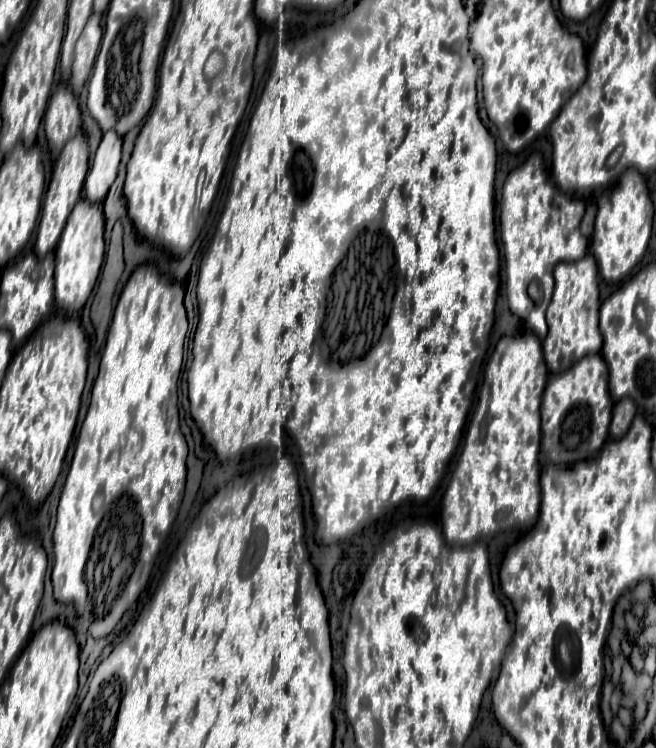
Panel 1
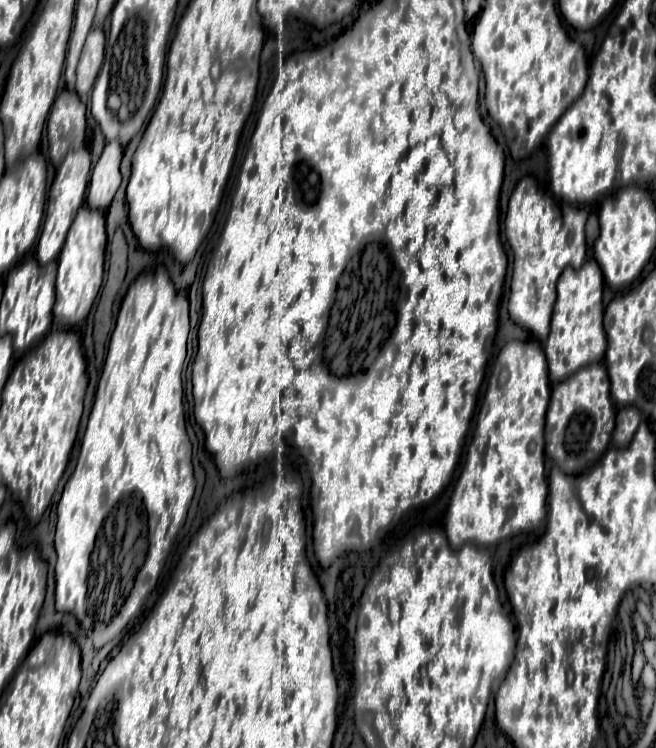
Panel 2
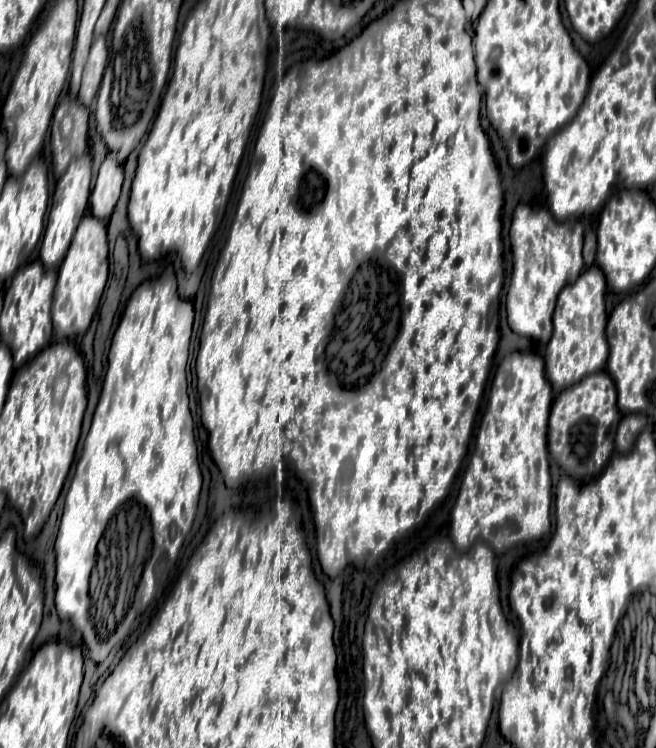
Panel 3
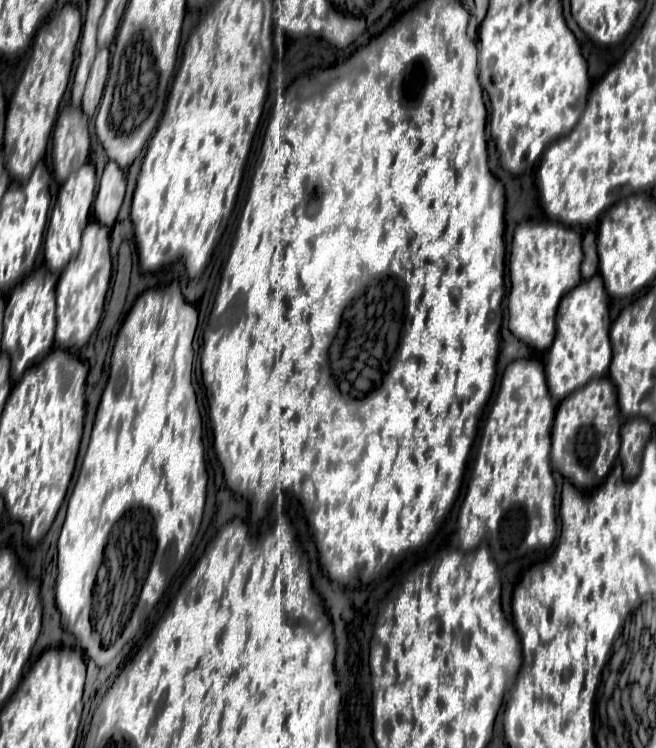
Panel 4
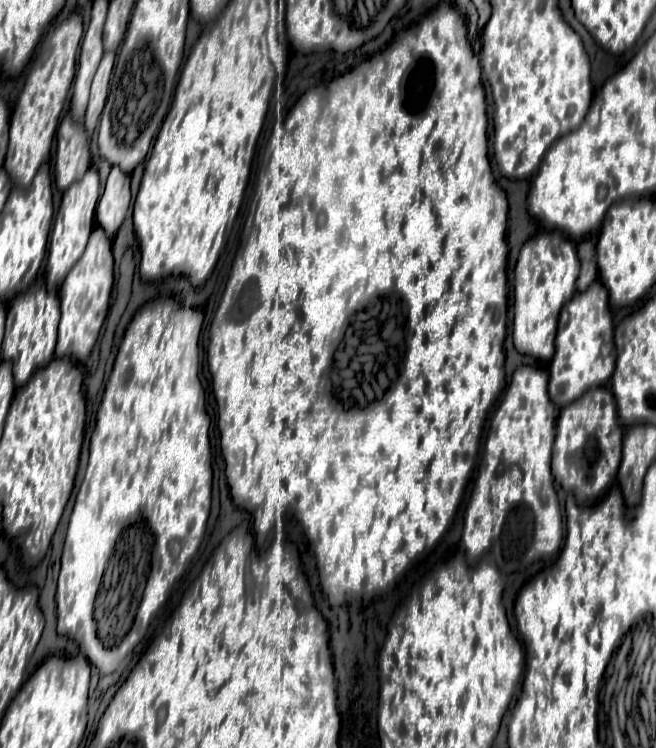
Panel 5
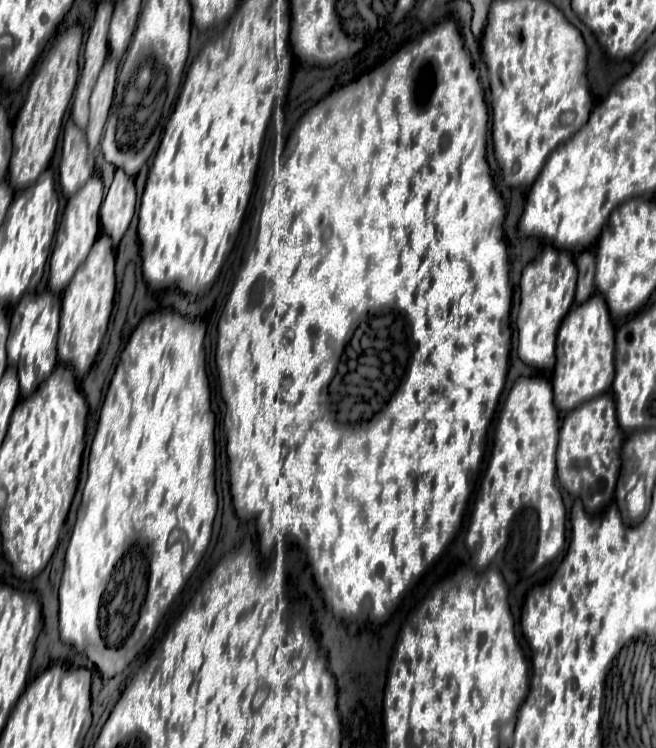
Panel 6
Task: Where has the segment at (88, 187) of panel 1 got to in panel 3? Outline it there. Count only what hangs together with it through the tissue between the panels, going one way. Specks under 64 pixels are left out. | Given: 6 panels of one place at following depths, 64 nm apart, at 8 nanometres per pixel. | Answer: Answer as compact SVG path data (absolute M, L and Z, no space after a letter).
M108 152L108 156L104 158L98 170L96 184L90 194L90 210L96 218L102 218L102 220L110 218L120 196L122 180L124 180L122 164L116 160L116 156L112 156L112 152Z

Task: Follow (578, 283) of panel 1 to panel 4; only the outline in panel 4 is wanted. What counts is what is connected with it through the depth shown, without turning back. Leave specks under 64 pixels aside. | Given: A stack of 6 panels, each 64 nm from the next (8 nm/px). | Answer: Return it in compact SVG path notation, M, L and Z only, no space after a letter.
M596 274L590 280L582 280L560 302L556 318L556 338L546 354L544 364L548 376L548 388L554 400L562 400L570 392L588 384L592 378L602 378L608 374L608 366L612 360L608 330L610 330L608 294L604 282L600 280L600 274Z

